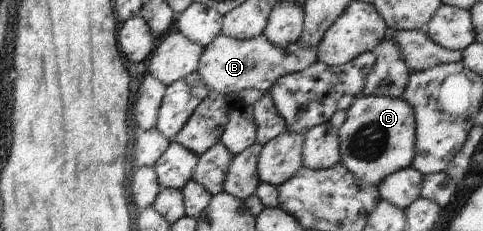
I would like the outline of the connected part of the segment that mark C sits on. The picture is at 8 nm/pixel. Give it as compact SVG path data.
M359 95L346 111L338 142L342 164L358 180L376 188L387 175L412 167L416 143L413 109L403 98Z

